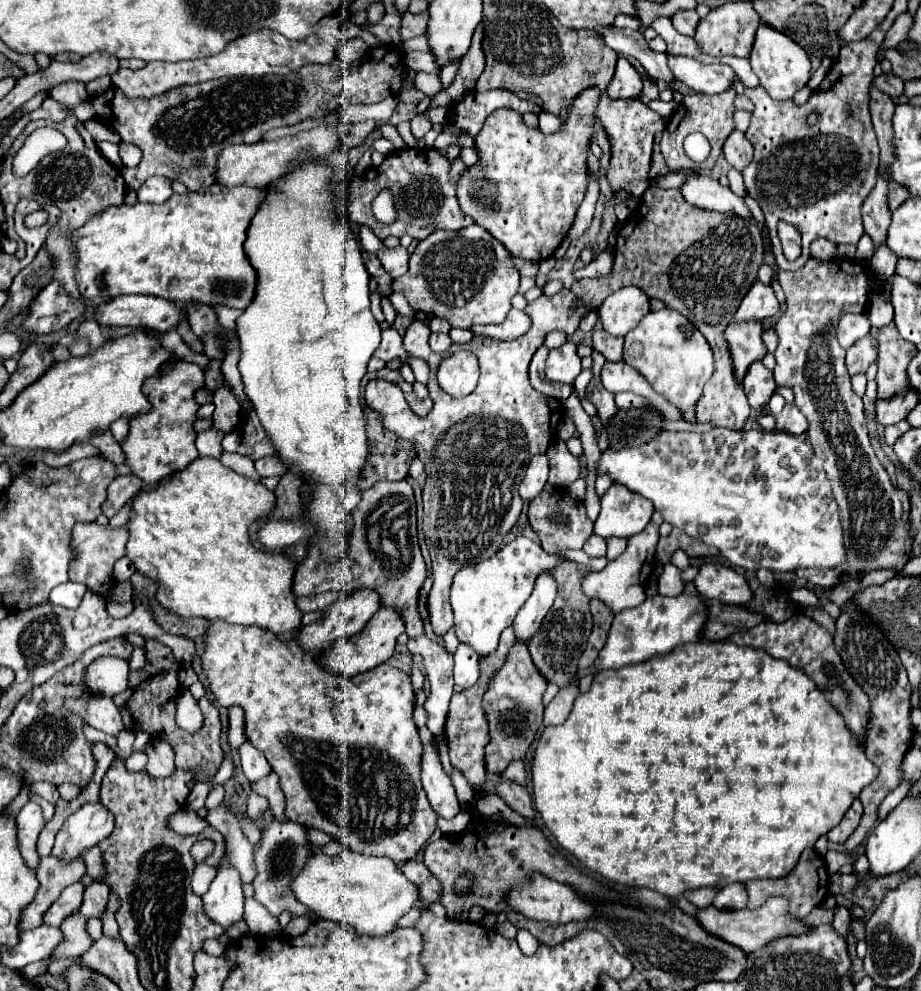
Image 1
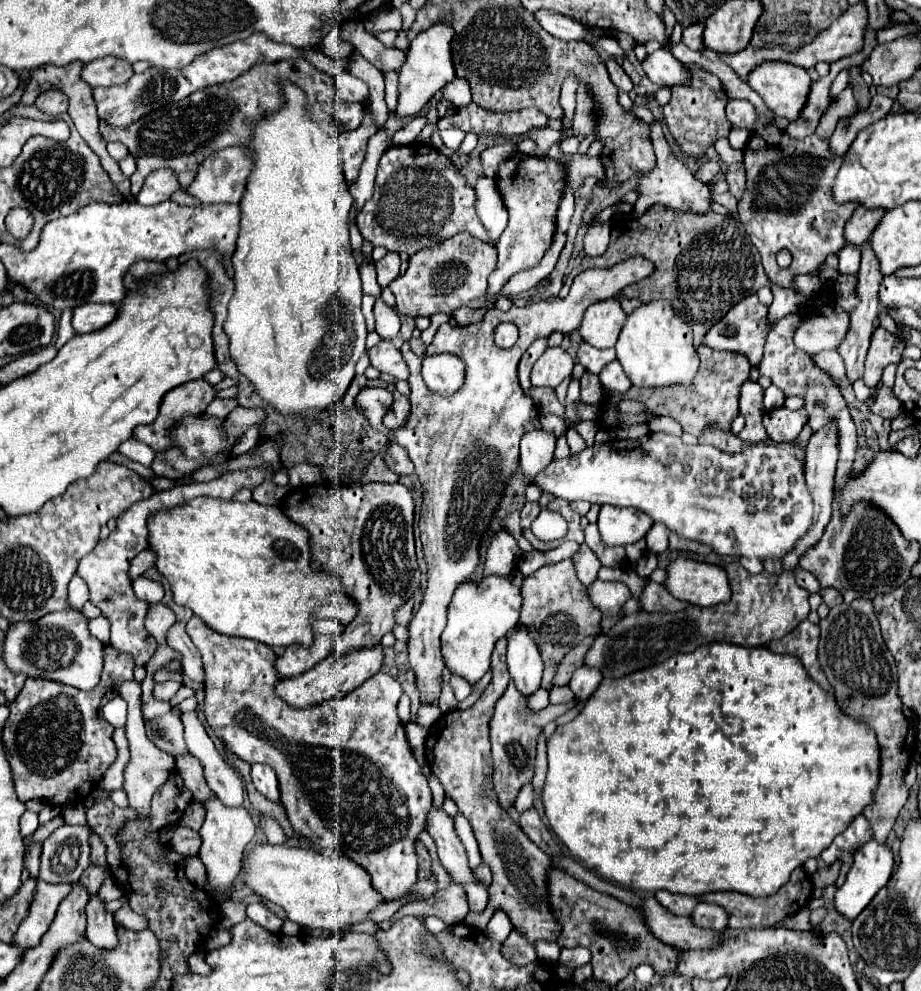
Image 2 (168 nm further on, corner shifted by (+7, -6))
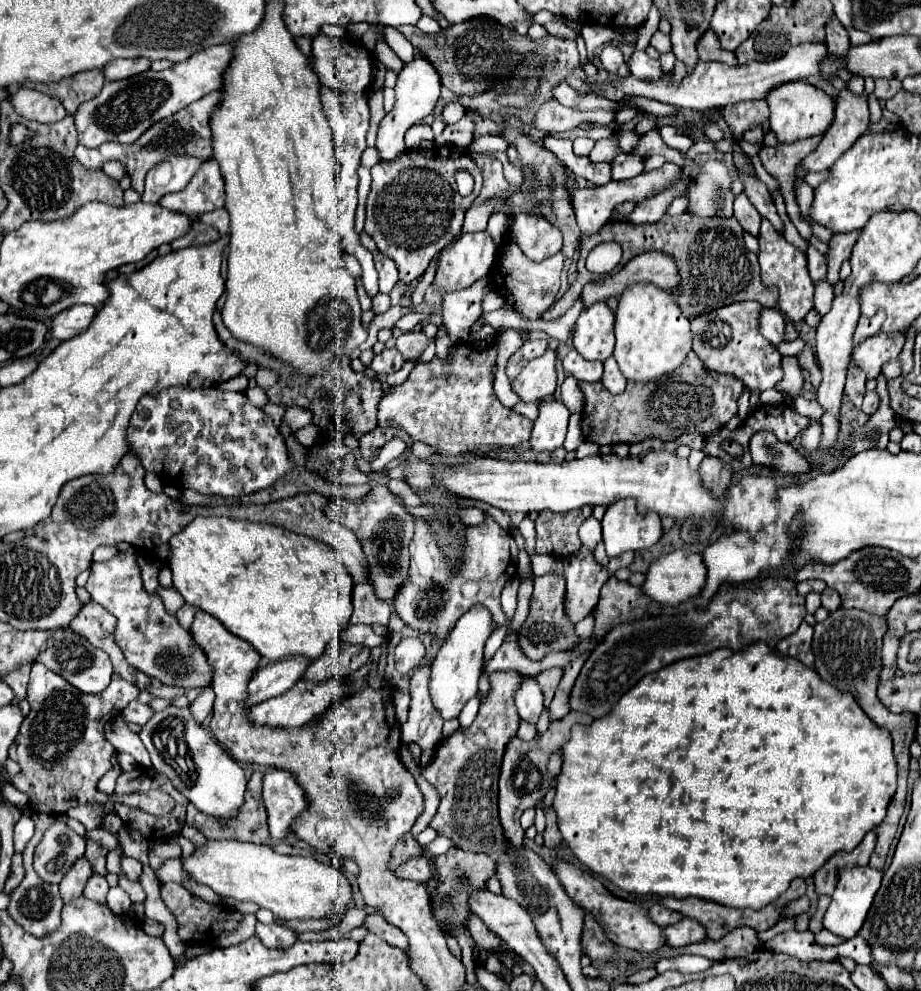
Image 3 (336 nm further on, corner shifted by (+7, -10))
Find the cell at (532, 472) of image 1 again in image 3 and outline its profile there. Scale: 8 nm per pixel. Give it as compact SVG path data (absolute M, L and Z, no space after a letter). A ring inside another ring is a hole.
M561 400L541 402L539 404L539 418L535 420L533 434L531 434L531 450L535 452L553 452L563 446L565 432L567 432L569 410Z

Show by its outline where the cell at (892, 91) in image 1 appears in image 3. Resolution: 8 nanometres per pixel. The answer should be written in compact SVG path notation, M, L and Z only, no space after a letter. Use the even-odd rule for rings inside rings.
M875 80L875 96L879 100L887 100L891 96L895 96L895 92L901 88L901 84L897 80Z

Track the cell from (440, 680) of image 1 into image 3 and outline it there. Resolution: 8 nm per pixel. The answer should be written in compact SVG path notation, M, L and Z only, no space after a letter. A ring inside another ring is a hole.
M357 584L353 587L352 605L351 624L381 624L383 628L389 628L391 606L383 604L383 600L379 600L375 592L371 592L369 584Z

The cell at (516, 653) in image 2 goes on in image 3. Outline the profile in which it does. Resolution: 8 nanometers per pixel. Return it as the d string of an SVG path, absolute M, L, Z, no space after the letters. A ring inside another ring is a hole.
M523 676L519 688L515 690L515 706L523 720L539 720L539 714L543 710L543 690L539 688L535 676Z

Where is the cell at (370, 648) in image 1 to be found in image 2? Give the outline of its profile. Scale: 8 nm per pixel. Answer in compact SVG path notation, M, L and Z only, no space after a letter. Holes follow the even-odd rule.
M379 644L373 646L373 648L355 650L355 652L347 654L347 656L343 656L343 658L337 658L337 656L329 654L323 662L319 662L311 670L303 672L301 676L281 680L275 686L275 694L281 700L285 700L289 706L299 708L299 710L315 706L315 704L321 704L321 702L331 700L331 698L343 698L345 694L349 694L351 690L355 690L357 686L361 686L367 678L371 678L373 674L377 674L379 668L381 668L381 662L383 662L383 648Z

